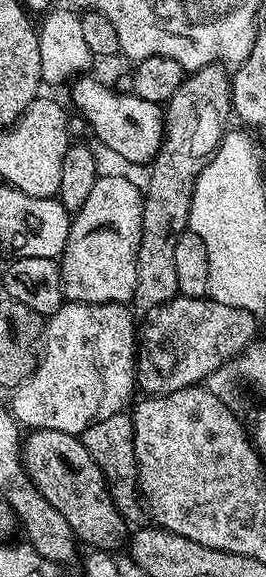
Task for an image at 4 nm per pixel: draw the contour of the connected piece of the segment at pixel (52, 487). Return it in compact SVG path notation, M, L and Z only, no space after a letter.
M31 429L25 434L20 448L22 468L40 495L44 495L44 499L48 499L48 503L68 519L68 527L72 527L75 538L86 540L94 551L115 551L121 545L123 548L128 537L128 522L114 506L106 476L92 455L88 455L81 436L51 429Z

